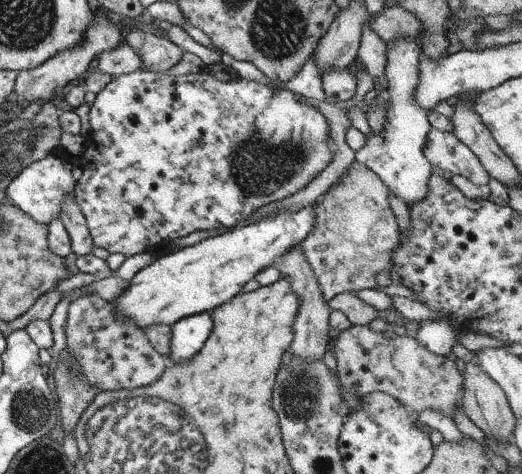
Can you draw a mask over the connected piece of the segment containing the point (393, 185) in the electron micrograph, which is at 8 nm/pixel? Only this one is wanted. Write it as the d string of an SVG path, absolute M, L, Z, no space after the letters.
M405 36L387 43L386 67L383 83L387 83L388 107L384 131L373 132L366 137L365 146L355 153L355 161L375 173L387 190L401 199L409 209L428 195L428 182L433 173L432 164L423 154L427 135L432 129L428 112L415 101L415 91L420 75L420 45Z

